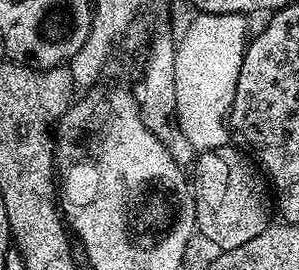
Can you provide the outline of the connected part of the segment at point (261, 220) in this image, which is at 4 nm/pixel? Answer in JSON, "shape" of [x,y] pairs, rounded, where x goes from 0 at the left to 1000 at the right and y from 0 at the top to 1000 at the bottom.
{"shape":[[[763,530],[722,552],[682,552],[645,600],[652,830],[662,859],[712,885],[742,930],[789,922],[816,900],[833,900],[833,885],[873,870],[873,856],[886,856],[900,830],[896,689],[870,630],[846,607],[843,585],[823,563],[813,570],[806,556],[783,552],[779,537]]]}

